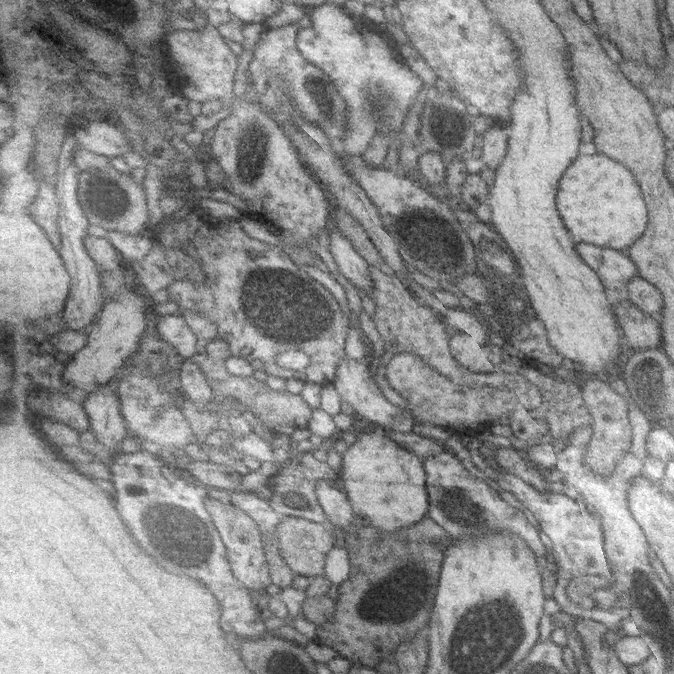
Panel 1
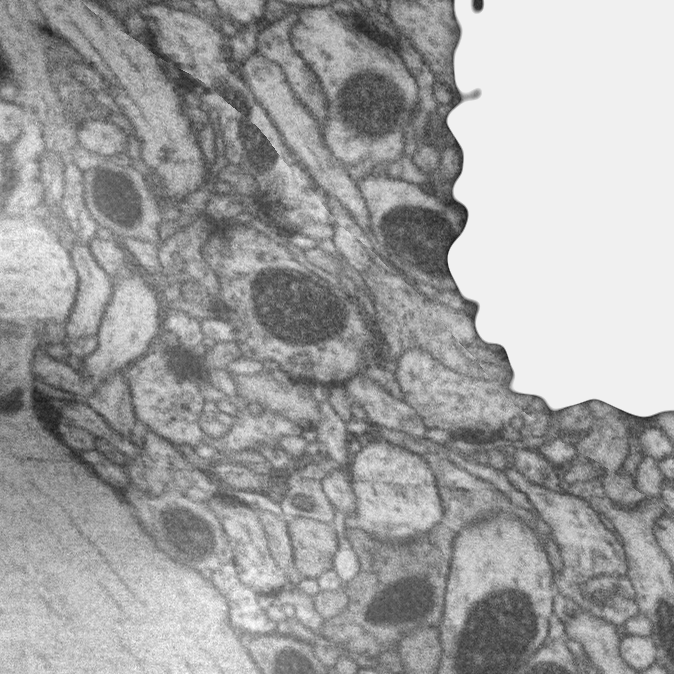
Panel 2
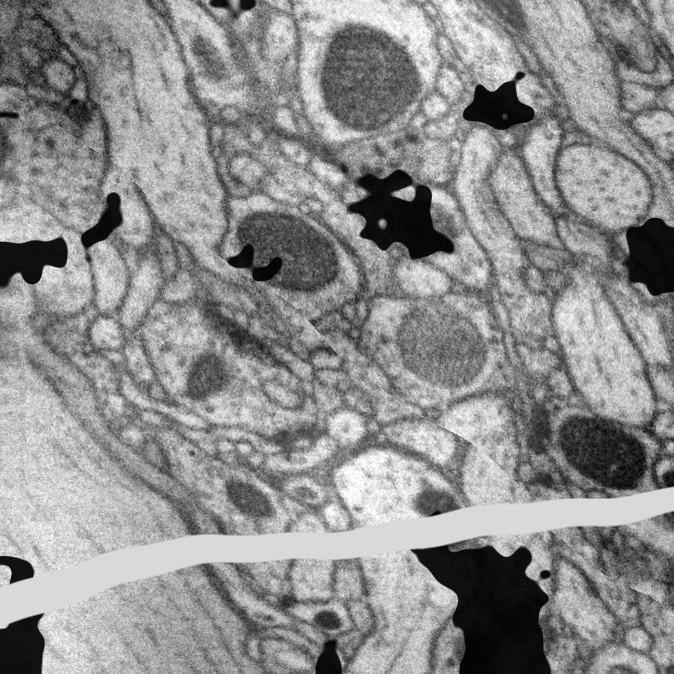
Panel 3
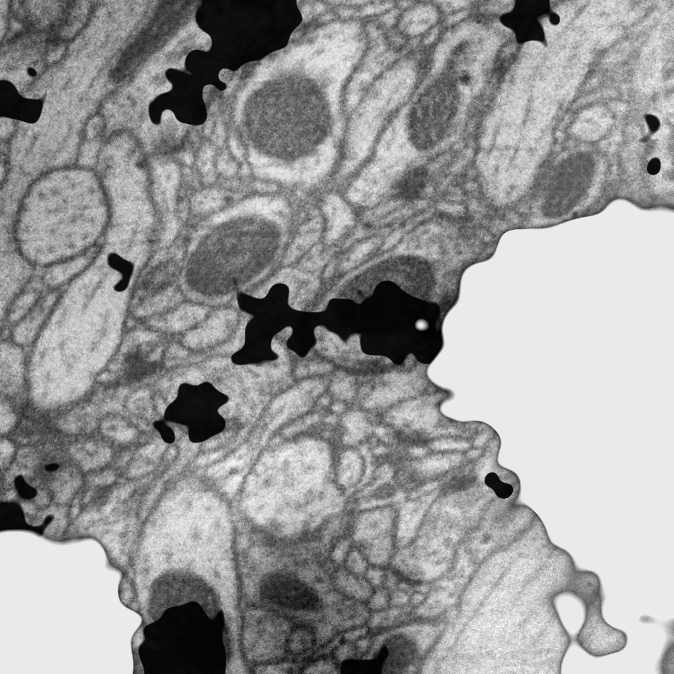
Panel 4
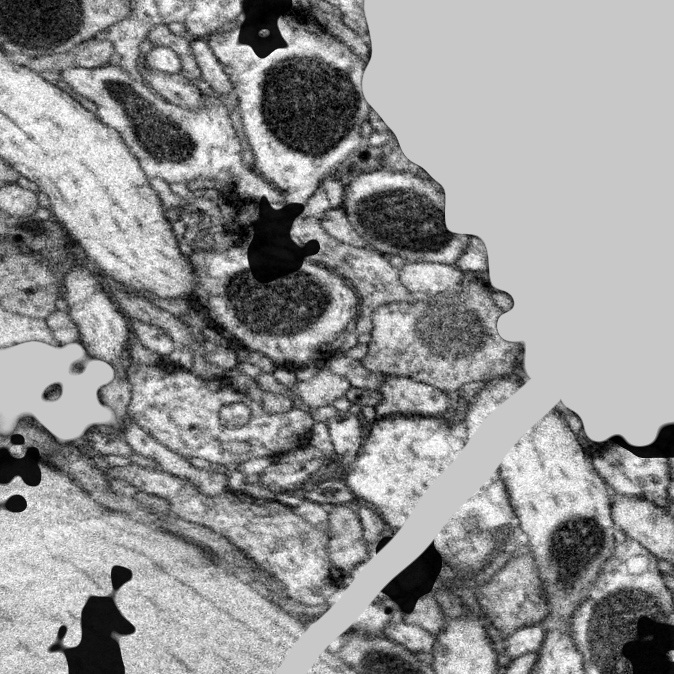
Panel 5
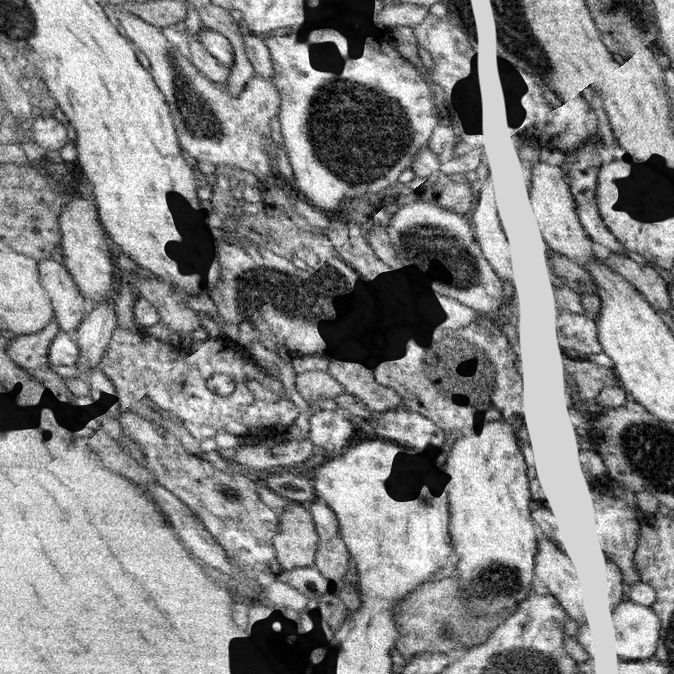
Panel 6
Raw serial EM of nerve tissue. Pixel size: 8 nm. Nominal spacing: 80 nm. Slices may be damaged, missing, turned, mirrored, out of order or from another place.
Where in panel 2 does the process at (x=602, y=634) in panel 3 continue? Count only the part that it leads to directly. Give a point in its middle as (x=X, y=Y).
(x=601, y=640)

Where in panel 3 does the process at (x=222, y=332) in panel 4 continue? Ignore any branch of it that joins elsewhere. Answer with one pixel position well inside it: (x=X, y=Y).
(x=421, y=280)

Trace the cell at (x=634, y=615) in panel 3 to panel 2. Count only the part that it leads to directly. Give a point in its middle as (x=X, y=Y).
(x=589, y=549)

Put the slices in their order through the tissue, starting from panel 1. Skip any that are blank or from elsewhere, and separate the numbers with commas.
1, 2, 4, 5, 6, 3

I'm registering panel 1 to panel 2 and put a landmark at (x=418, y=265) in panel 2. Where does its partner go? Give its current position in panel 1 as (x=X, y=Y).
(x=425, y=265)

